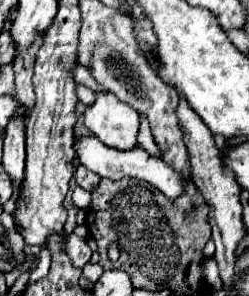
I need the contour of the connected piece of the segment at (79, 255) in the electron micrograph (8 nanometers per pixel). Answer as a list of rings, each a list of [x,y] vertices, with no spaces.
[[[70,233],[70,237],[68,237],[68,251],[66,253],[72,259],[72,265],[78,267],[78,269],[82,269],[92,257],[92,251],[90,251],[86,239],[82,239],[74,233]]]

